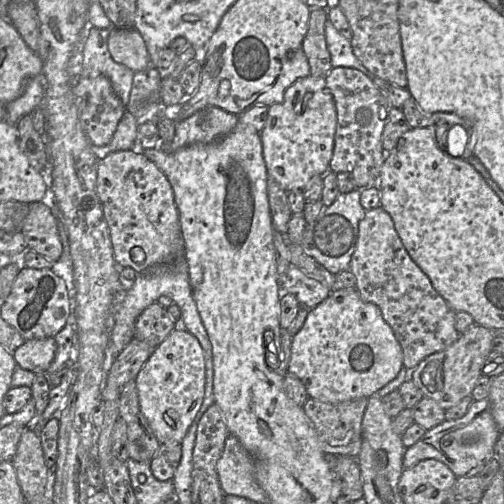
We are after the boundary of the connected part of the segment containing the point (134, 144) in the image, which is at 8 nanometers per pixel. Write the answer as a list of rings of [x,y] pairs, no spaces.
[[[129,111],[121,117],[111,141],[105,146],[94,146],[93,152],[100,160],[119,150],[143,151],[139,148],[138,120]]]

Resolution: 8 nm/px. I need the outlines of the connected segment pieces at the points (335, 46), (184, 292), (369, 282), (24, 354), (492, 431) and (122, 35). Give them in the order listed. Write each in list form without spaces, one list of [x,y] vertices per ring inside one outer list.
[[[328,19],[325,25],[326,41],[333,68],[355,68],[373,80],[374,75],[354,55],[351,40],[342,36]]]
[[[183,255],[171,261],[169,264],[158,266],[153,268],[151,271],[138,274],[132,287],[127,290],[126,296],[122,301],[118,311],[115,313],[114,326],[110,333],[110,343],[114,345],[117,353],[121,353],[128,343],[134,338],[134,327],[137,317],[149,305],[157,302],[159,297],[162,295],[171,297],[174,301],[174,304],[180,308],[180,327],[183,327],[185,330],[190,332],[200,342],[204,354],[206,369],[205,393],[213,393],[212,346],[193,297],[188,265]]]
[[[381,206],[367,210],[360,220],[349,270],[356,278],[356,289],[361,298],[378,306],[383,319],[391,326],[402,349],[404,367],[414,369],[425,357],[445,349],[457,340],[460,333],[455,329],[455,311],[434,289],[428,276],[411,259],[395,230],[391,216]]]
[[[54,337],[26,340],[14,352],[16,364],[34,373],[47,372],[54,359],[57,343]]]
[[[473,400],[461,418],[444,420],[427,429],[418,441],[405,448],[403,467],[409,468],[421,460],[433,458],[444,463],[456,477],[475,476],[494,458],[494,446],[499,435],[500,431],[490,412],[489,401]]]
[[[113,27],[108,37],[108,50],[115,62],[134,72],[144,71],[152,65],[146,43],[134,27]]]

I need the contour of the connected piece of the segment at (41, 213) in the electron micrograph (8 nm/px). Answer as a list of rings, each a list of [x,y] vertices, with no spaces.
[[[41,201],[29,203],[29,206],[20,229],[27,249],[34,250],[55,263],[63,251],[56,218],[51,208]]]

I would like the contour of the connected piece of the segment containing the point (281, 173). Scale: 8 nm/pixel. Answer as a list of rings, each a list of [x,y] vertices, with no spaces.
[[[326,77],[299,78],[284,94],[281,103],[269,107],[269,117],[260,132],[267,173],[286,192],[304,190],[315,176],[330,171],[337,111]]]

